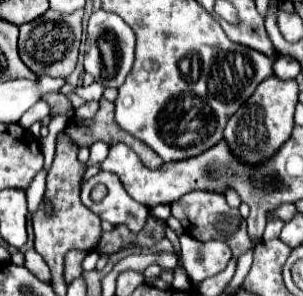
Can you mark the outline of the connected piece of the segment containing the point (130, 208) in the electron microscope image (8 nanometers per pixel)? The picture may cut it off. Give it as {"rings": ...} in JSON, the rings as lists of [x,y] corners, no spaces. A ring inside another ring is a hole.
{"rings":[[[101,171],[99,175],[91,177],[83,189],[81,189],[81,201],[85,207],[89,207],[99,219],[109,221],[113,225],[127,225],[133,233],[139,233],[147,221],[149,209],[141,203],[137,203],[135,199],[131,199],[127,195],[127,191],[123,189],[123,185],[119,183],[119,177],[113,173],[105,173]],[[93,183],[103,183],[109,193],[103,197],[103,201],[93,203],[89,197],[89,187],[93,187]]]}

